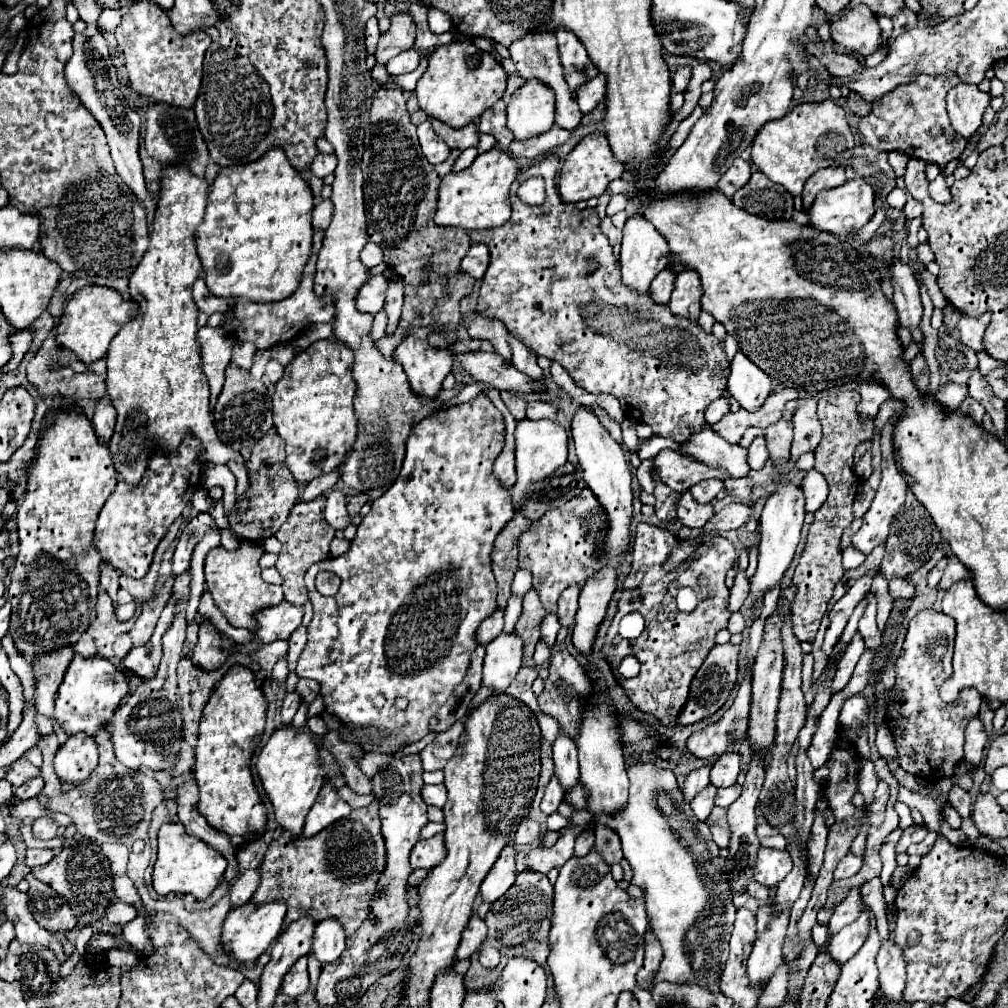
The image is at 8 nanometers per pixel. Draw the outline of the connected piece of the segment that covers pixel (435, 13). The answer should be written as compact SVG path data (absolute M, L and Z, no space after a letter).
M430 9L428 11L428 23L430 23L430 31L440 35L440 33L446 33L452 29L452 21L446 13L442 13L440 9Z

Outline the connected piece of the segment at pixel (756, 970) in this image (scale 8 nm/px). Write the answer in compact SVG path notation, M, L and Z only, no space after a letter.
M764 905L756 913L756 925L758 925L758 939L754 943L754 949L748 957L746 965L746 977L750 985L764 985L772 979L776 969L782 965L782 945L786 939L786 927L788 927L788 913L790 909L782 911L778 917L774 917L770 911L772 905Z

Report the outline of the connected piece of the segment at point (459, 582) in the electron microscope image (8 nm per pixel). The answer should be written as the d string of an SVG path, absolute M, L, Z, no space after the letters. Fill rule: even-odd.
M480 393L472 401L458 403L448 409L440 409L438 413L432 413L430 417L422 419L410 431L410 437L406 441L404 465L402 465L402 471L400 471L396 483L382 497L372 501L372 509L358 525L358 533L350 541L350 549L346 553L342 553L340 557L314 563L306 571L304 581L308 587L310 603L314 607L314 617L308 625L308 643L298 657L296 675L316 679L320 683L320 695L324 699L324 709L330 715L334 715L340 723L354 725L358 729L376 729L380 739L398 739L404 743L416 743L428 735L430 719L438 713L438 709L442 705L446 705L446 701L454 693L458 681L464 679L468 665L470 665L470 655L474 653L474 649L478 645L476 629L488 615L492 615L496 611L496 581L494 581L494 573L492 573L492 565L490 565L490 553L492 553L498 533L514 517L510 491L504 489L492 475L492 463L498 457L498 453L502 451L502 447L504 447L504 419L502 419L502 413L492 405L492 401L484 393ZM318 571L332 571L342 579L340 591L334 597L322 597L316 591L314 577ZM396 697L408 699L408 707L404 711L394 707Z

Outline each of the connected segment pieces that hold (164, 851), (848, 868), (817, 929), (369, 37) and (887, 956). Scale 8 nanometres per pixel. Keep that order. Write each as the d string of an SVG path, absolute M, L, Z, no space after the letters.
M166 823L158 831L158 859L154 863L152 885L158 895L192 893L196 899L206 899L226 869L226 859L200 839L188 835L182 823Z
M848 853L848 855L838 863L838 867L836 867L836 871L834 871L834 881L848 879L848 877L856 875L856 873L860 871L860 867L862 867L862 859L856 857L856 855L852 855L852 853Z
M814 925L812 927L812 939L818 947L822 947L828 941L828 937L830 937L830 931L828 931L826 925Z
M372 17L372 19L368 19L368 23L366 23L366 51L368 51L368 53L374 53L374 51L376 51L378 39L380 39L378 19Z
M884 941L876 965L880 971L880 991L888 1001L902 1001L902 991L906 983L906 969L902 949L894 941Z

